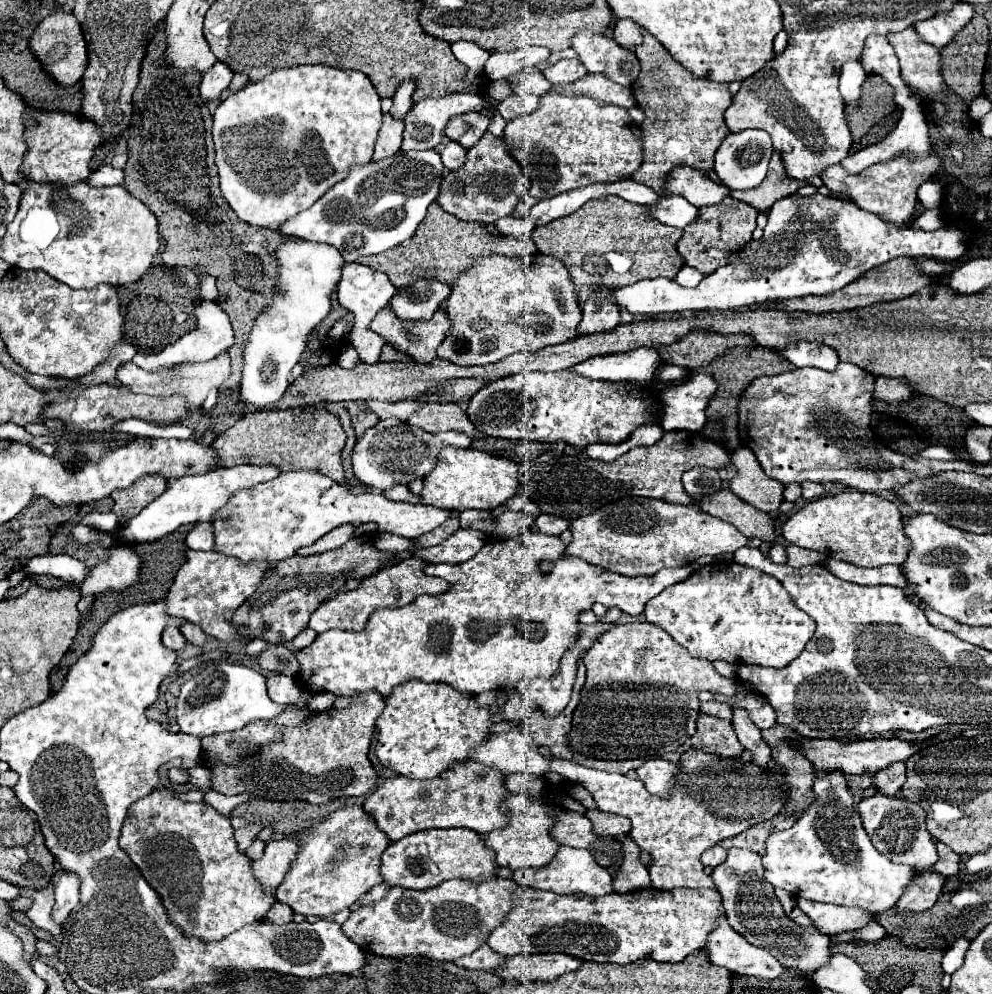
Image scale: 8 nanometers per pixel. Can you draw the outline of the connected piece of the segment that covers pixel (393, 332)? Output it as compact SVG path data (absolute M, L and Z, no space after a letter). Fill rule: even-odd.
M388 305L388 307L384 307L382 311L376 313L376 317L372 319L372 325L370 325L370 327L372 327L374 333L378 333L378 335L380 335L388 345L392 345L394 349L408 353L416 363L428 365L428 363L436 357L438 345L440 345L440 343L444 341L444 337L450 333L452 321L450 321L448 313L446 313L442 307L432 315L430 321L404 321L404 319L396 317L394 311L392 311L392 307Z

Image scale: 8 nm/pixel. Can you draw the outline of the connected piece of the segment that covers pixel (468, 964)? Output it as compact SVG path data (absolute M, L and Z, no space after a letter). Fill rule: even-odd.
M484 943L480 949L476 949L474 953L466 955L466 957L460 957L456 959L454 963L458 967L464 967L464 969L480 969L480 971L494 971L496 967L500 967L504 963L506 957L490 951L490 947Z

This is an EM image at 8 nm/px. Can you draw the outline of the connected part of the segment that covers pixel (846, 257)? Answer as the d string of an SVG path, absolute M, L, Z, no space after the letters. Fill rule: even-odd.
M816 193L808 207L800 207L800 201L800 197L790 195L774 203L762 239L752 239L742 251L730 255L730 263L706 275L696 289L682 289L674 279L664 277L638 281L630 287L622 287L622 307L632 315L760 307L774 299L838 291L864 271L902 255L960 259L966 253L962 231L950 225L936 231L900 229L890 227L890 223L882 221L876 213L862 211L848 199Z

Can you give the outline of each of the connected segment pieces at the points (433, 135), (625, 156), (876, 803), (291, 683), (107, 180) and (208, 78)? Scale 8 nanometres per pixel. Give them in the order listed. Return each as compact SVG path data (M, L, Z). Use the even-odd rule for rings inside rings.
M452 93L452 95L446 95L446 97L440 97L440 99L424 99L420 103L416 103L406 119L404 119L404 141L402 141L402 151L410 151L410 149L434 149L440 141L442 141L442 133L444 133L444 127L448 123L448 119L456 117L458 113L464 113L464 111L478 111L482 109L482 97L480 95L474 95L474 93Z
M556 91L542 95L534 113L508 121L504 141L530 177L528 195L538 201L592 183L630 179L642 163L640 127L634 129L628 111L584 95L568 97Z
M876 793L872 797L866 797L858 805L858 813L862 819L862 825L866 833L870 835L874 847L884 853L890 861L910 865L916 871L930 869L938 861L938 853L934 849L932 835L926 829L924 821L924 809L904 797L888 797L884 793Z
M270 675L266 677L266 687L268 687L268 697L274 703L291 704L296 703L302 697L302 685L298 683L296 677L286 677L286 675Z
M102 165L100 169L92 171L86 179L92 187L106 187L106 185L122 185L124 183L124 171L114 169L112 165Z
M216 63L208 73L204 73L202 83L200 83L200 97L202 101L216 101L230 85L234 73L224 65L224 63Z

